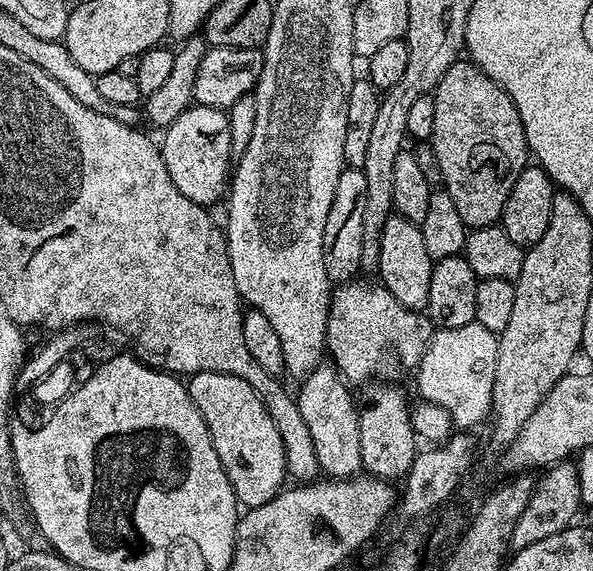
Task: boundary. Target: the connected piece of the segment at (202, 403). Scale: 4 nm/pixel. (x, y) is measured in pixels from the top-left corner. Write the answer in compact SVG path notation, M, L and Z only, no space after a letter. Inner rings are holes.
M197 372L188 377L187 387L199 414L207 422L215 454L219 454L238 505L250 509L271 502L287 484L285 451L283 438L279 438L279 430L275 430L275 422L271 422L271 414L267 414L259 394L243 378L218 372Z

